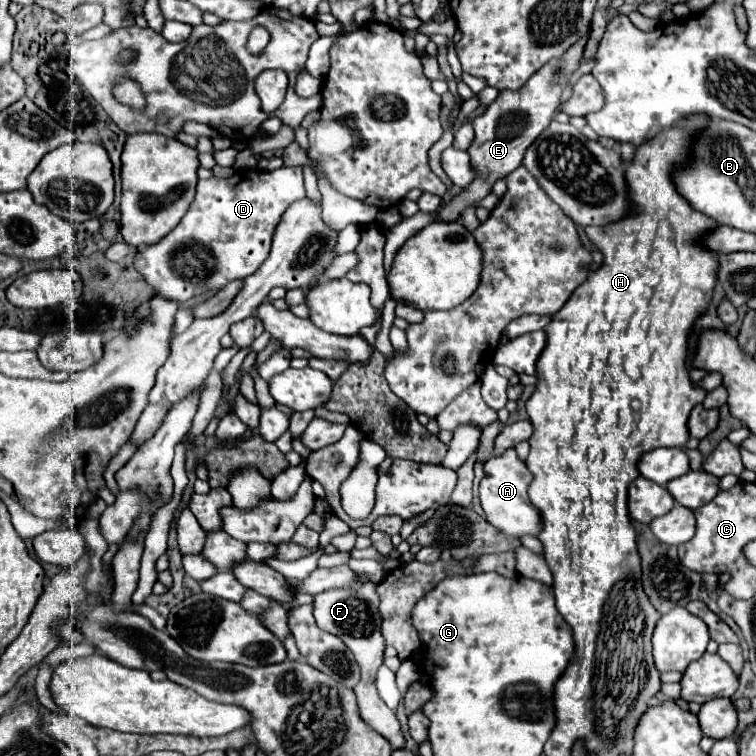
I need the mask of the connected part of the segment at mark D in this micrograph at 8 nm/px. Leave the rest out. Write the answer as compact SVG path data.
M280 167L276 171L258 169L258 173L256 171L234 173L228 179L218 179L218 177L200 179L196 187L196 199L192 201L182 221L176 225L174 231L162 237L162 241L150 247L144 247L134 257L134 267L140 271L146 283L152 285L154 291L168 301L184 303L206 291L222 289L230 281L252 275L264 263L264 259L270 253L274 229L278 227L284 209L304 195L306 191L304 191L302 167Z

